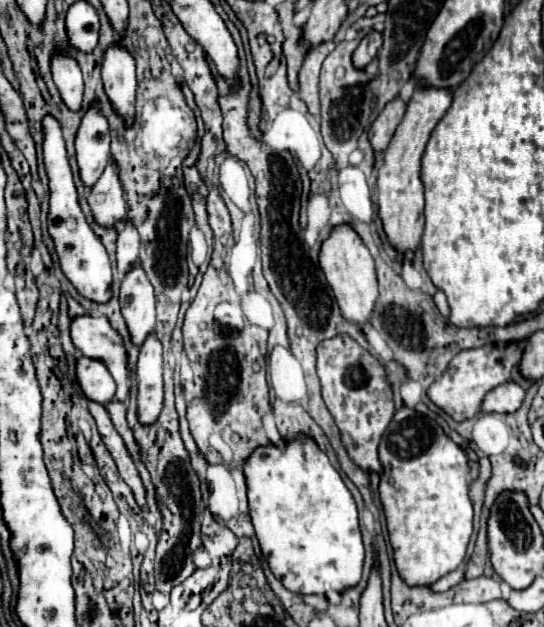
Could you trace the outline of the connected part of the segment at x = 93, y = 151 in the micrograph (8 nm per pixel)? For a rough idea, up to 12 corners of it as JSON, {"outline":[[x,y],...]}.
{"outline":[[94,103],[76,135],[80,179],[92,189],[110,161],[108,121]]}

